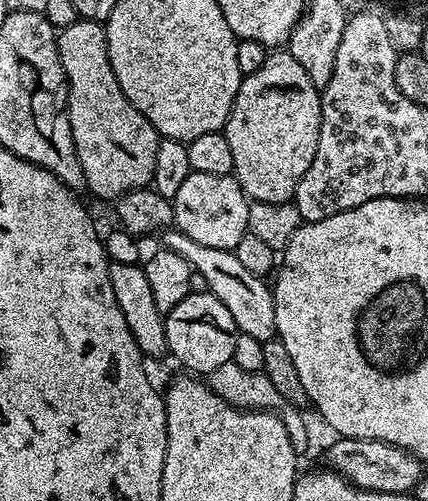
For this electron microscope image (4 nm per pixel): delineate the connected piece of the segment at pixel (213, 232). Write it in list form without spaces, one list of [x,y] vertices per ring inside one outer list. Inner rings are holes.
[[[192,170],[171,201],[175,230],[198,241],[198,245],[231,251],[238,245],[238,241],[242,241],[244,235],[249,234],[250,200],[233,174],[218,177],[214,173]]]

